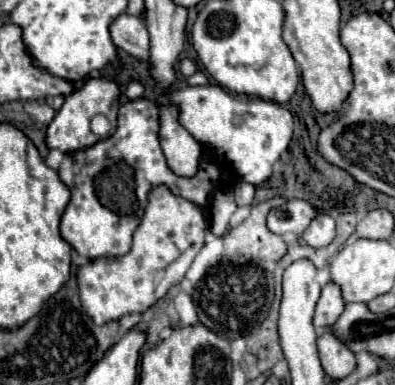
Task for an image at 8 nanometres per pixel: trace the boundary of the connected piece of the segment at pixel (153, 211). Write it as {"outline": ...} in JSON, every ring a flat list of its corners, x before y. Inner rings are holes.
{"outline":[[157,186,149,192,149,206,145,210,143,222,133,234,131,252,119,258,99,258,91,260,77,270,77,286,83,310,91,320,101,326,111,320,119,320,125,314,141,314,149,310,159,296,155,294,155,276,165,270,173,260,181,256,183,250,191,246,191,232,203,230,203,212,199,206,185,198,175,196,167,186]]}

